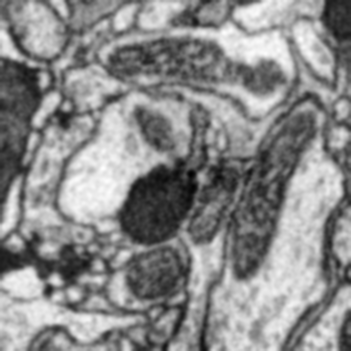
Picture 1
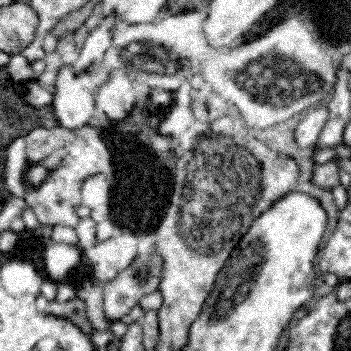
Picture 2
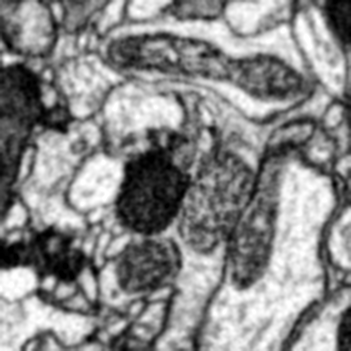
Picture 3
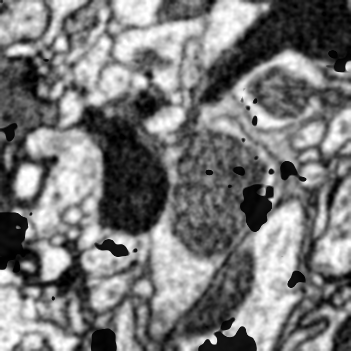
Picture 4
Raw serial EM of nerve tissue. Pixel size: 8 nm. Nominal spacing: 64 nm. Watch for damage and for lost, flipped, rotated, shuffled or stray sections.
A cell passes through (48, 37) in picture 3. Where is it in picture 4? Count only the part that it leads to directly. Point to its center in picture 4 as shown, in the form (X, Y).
(26, 19)

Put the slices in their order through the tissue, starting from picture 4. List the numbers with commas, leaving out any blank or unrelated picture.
4, 2, 3, 1

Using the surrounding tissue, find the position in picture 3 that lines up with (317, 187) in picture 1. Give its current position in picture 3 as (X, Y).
(315, 192)

